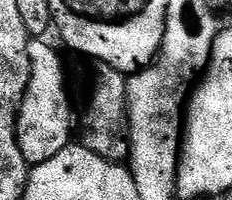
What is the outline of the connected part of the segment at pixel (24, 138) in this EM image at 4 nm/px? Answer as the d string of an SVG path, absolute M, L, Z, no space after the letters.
M39 40L34 43L29 54L31 79L23 104L19 107L17 137L25 160L31 166L39 166L45 160L53 160L72 141L71 138L71 98L67 95L67 70L63 58L47 43Z

